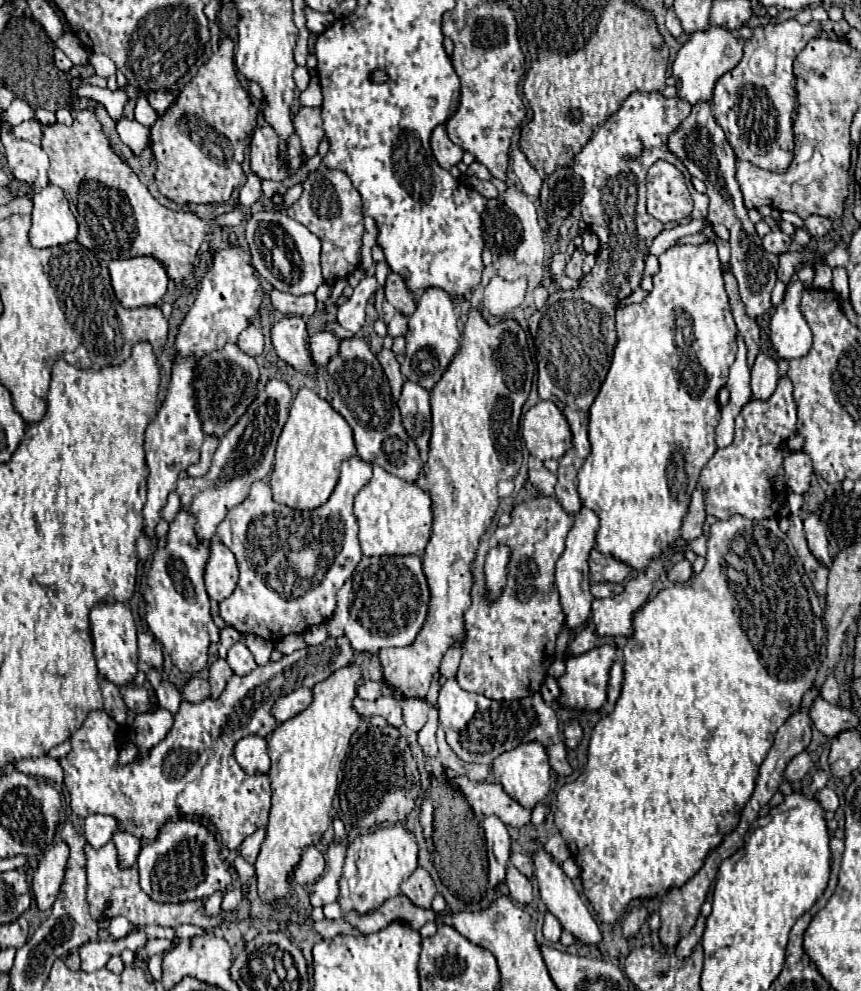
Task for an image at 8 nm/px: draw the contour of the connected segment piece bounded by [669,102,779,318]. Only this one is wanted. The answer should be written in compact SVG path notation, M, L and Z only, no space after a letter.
M699 102L693 106L689 118L683 120L683 124L671 134L669 138L669 150L679 156L679 160L687 166L691 176L697 176L705 182L707 196L711 198L709 204L709 216L707 220L713 224L723 224L729 228L731 238L731 268L739 282L739 294L741 302L745 306L745 312L749 318L757 318L763 312L771 310L771 290L775 286L775 272L779 266L779 256L767 254L761 246L761 238L755 232L755 224L747 216L747 208L743 206L743 196L739 190L739 184L735 180L735 154L725 140L725 132L715 122L711 106L707 102Z

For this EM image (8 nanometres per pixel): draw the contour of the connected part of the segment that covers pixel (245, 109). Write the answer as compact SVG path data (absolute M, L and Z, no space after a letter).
M227 36L221 40L219 50L205 62L195 78L179 90L177 102L151 126L151 150L155 152L157 172L155 182L159 192L177 204L221 204L227 202L235 188L245 184L245 172L241 170L245 142L255 128L257 108L249 100L247 90L239 84L233 64L235 42Z

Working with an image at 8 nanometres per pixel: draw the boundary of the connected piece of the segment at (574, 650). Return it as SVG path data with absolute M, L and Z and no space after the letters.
M587 624L581 632L577 632L573 642L569 644L569 654L573 654L573 656L583 654L583 652L595 648L597 644L615 644L615 638L599 638L599 636L595 636L593 624Z

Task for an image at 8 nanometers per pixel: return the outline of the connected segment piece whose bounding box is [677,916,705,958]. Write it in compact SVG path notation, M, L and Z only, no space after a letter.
M699 916L699 920L697 920L697 924L693 926L691 934L685 936L685 938L677 944L677 956L679 956L679 958L687 958L687 956L693 952L693 948L701 942L703 930L705 930L705 916Z

